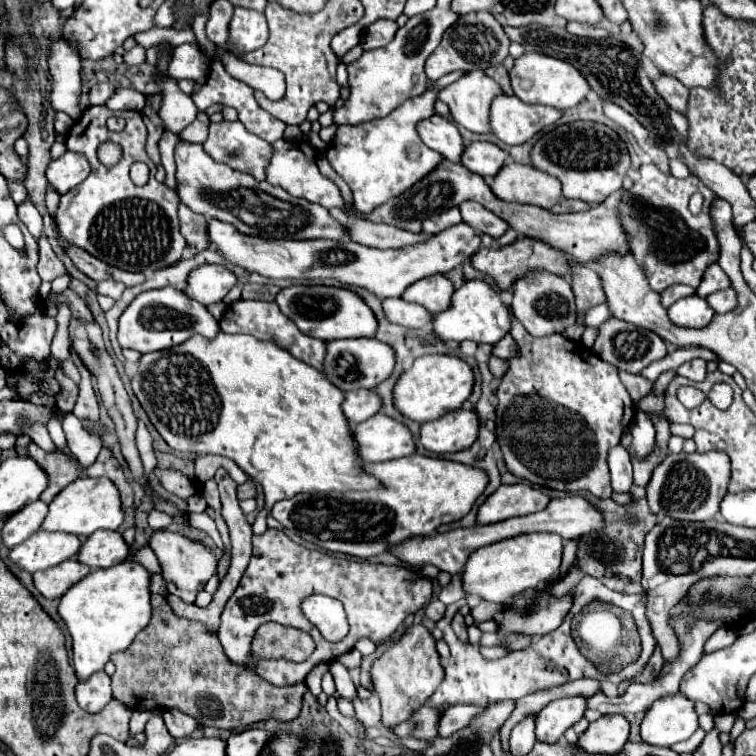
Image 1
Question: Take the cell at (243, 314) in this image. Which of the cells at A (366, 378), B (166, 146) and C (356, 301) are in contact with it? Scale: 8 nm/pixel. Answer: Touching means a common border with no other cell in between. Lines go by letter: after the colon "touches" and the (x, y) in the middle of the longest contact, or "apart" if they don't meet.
A: touches (325, 357)
B: apart
C: touches (295, 324)

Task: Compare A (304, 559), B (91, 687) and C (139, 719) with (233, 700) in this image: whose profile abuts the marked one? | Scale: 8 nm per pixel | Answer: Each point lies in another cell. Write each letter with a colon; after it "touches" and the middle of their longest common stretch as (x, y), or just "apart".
A: touches (270, 682)
B: touches (111, 689)
C: touches (147, 710)

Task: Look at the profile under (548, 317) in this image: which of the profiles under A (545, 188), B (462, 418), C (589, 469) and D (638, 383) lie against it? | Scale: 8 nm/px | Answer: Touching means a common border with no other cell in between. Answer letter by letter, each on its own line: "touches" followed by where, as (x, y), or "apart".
A: apart
B: apart
C: touches (529, 332)
D: apart

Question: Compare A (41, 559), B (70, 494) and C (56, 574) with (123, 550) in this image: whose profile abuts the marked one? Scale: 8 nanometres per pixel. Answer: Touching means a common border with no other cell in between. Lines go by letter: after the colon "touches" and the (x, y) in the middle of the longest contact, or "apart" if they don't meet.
A: touches (79, 548)
B: touches (99, 529)
C: touches (84, 563)

